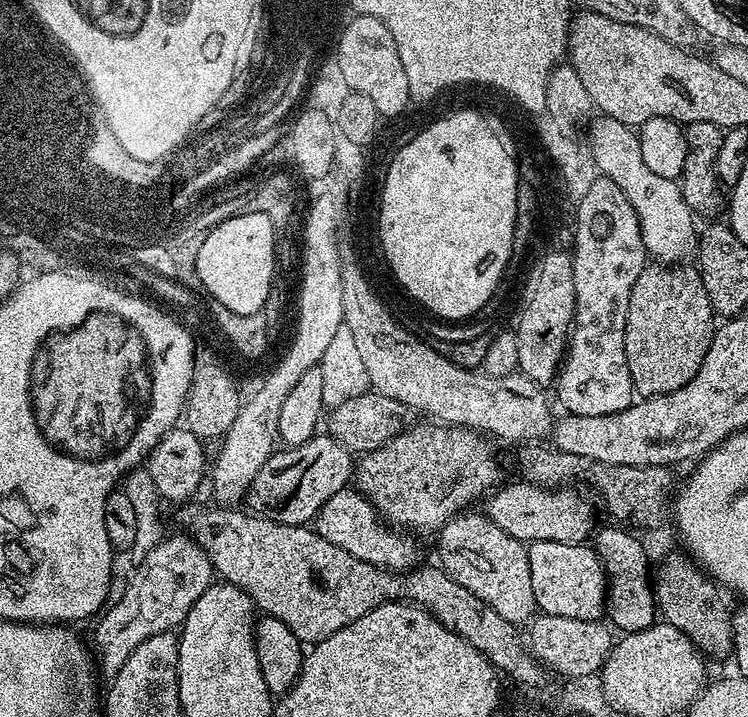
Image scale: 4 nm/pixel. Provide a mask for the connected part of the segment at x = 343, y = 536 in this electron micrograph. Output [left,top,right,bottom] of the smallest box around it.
[314,487,417,570]

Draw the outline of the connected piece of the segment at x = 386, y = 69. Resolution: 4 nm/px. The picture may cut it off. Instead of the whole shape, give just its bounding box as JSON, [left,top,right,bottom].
[334,14,405,112]

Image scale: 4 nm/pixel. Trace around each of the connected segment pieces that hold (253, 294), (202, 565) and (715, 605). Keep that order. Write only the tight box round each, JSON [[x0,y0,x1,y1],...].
[[195,212,278,314],[94,534,214,682],[654,555,732,657]]

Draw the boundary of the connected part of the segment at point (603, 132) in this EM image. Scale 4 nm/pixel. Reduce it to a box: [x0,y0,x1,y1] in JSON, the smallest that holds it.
[592,114,698,266]

